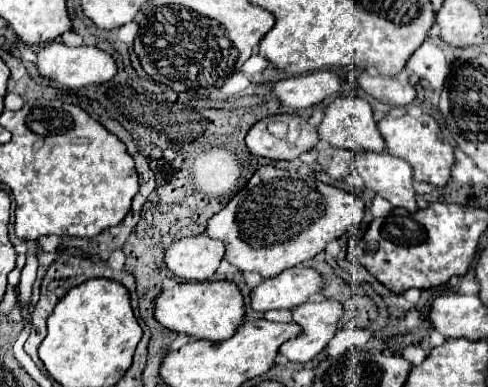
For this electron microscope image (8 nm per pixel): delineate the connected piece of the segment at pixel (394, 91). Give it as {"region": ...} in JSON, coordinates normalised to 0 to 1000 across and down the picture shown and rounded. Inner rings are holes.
{"region":[[[752,186],[732,191],[727,212],[736,227],[744,227],[752,243],[760,243],[764,253],[773,253],[785,269],[797,274],[830,274],[842,269],[855,248],[850,227],[834,212],[822,217],[814,202],[793,202],[793,196],[760,196]]]}

